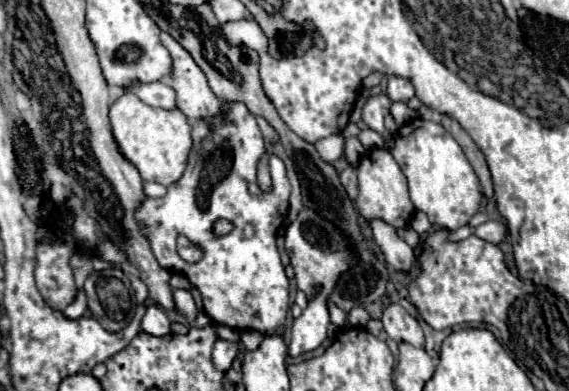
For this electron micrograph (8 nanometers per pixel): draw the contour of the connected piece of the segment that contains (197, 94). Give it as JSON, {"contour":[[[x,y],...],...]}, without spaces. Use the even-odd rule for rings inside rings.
{"contour":[[[161,33],[161,43],[171,53],[173,65],[171,65],[171,87],[177,95],[177,107],[189,117],[189,119],[203,119],[213,117],[221,111],[223,103],[211,93],[207,85],[207,77],[203,77],[203,71],[199,65],[195,65],[193,57],[167,33]]]}

